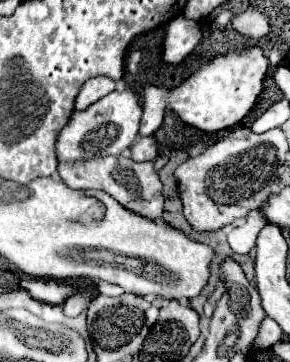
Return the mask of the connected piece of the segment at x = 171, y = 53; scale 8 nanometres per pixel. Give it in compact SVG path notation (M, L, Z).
M183 16L173 18L165 28L163 54L161 54L163 62L173 66L183 62L199 40L201 40L201 30L195 20L187 20Z

